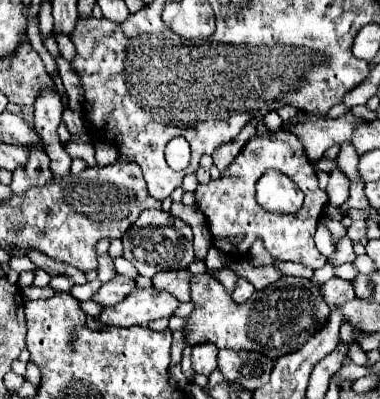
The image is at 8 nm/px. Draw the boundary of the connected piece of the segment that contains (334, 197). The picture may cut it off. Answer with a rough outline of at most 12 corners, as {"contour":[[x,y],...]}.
{"contour":[[331,171],[329,203],[341,207],[349,197],[349,179]]}

